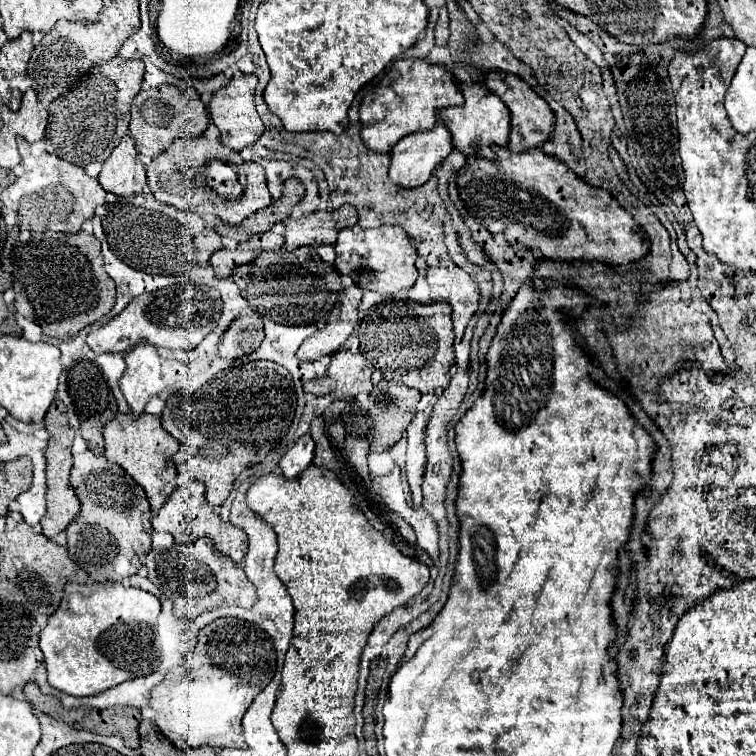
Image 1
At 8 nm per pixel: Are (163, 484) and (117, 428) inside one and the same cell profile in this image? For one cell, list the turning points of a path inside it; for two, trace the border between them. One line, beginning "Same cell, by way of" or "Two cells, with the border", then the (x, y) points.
Same cell, by way of (123, 458)

